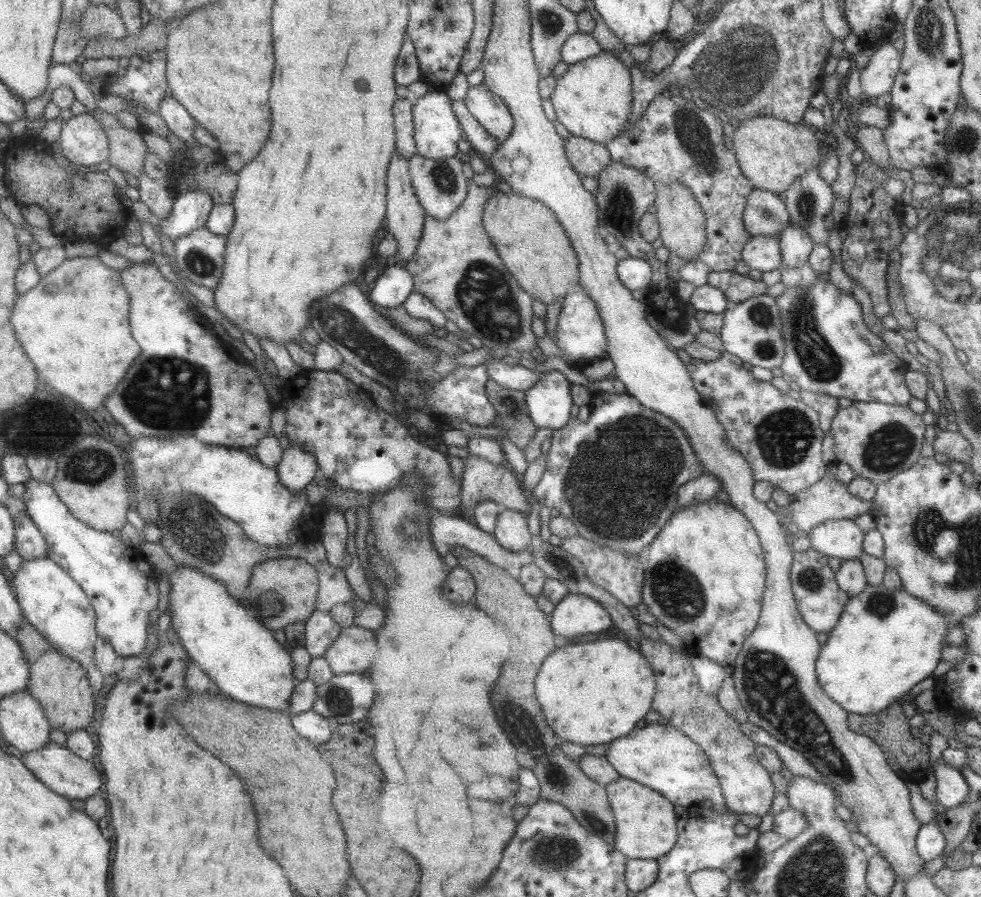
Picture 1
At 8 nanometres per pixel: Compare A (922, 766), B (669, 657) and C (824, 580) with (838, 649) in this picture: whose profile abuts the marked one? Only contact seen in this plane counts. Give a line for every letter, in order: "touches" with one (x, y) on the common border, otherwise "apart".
A: touches (873, 713)
B: apart
C: touches (838, 615)

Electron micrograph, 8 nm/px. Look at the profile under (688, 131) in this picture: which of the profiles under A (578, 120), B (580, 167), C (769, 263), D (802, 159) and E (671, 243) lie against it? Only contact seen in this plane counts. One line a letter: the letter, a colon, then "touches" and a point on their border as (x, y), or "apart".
A: touches (613, 137)
B: touches (607, 151)
C: touches (742, 248)
D: touches (740, 170)
E: touches (698, 205)

